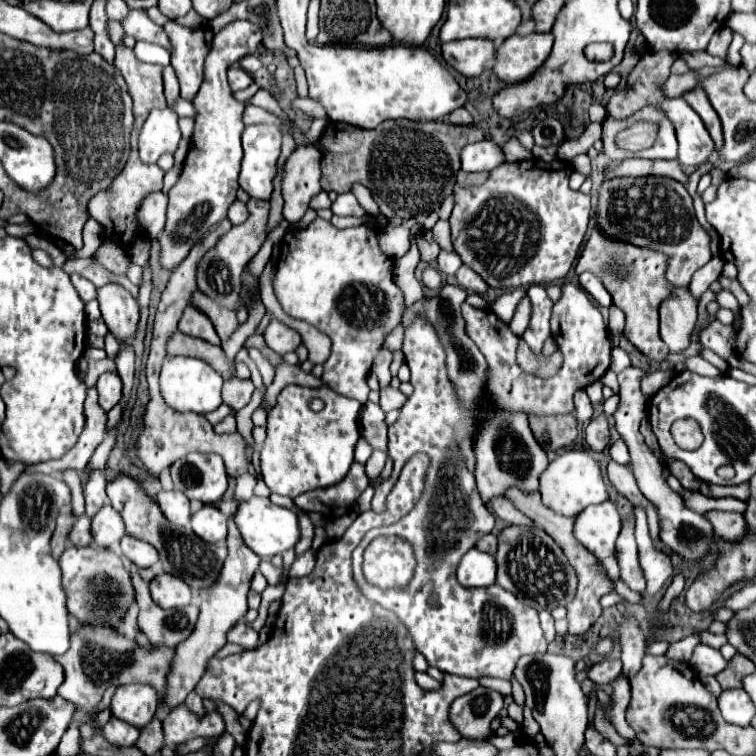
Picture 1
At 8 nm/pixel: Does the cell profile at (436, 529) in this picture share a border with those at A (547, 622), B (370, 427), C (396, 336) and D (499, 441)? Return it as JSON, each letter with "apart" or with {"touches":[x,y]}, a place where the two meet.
{"A":{"touches":[542,630]},"B":{"touches":[388,437]},"C":{"touches":[402,338]},"D":{"touches":[476,485]}}

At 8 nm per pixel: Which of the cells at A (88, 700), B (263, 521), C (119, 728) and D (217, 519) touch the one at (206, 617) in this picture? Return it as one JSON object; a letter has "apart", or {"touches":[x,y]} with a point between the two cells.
{"A":{"touches":[166,680]},"B":{"touches":[243,540]},"C":"apart","D":{"touches":[226,529]}}

